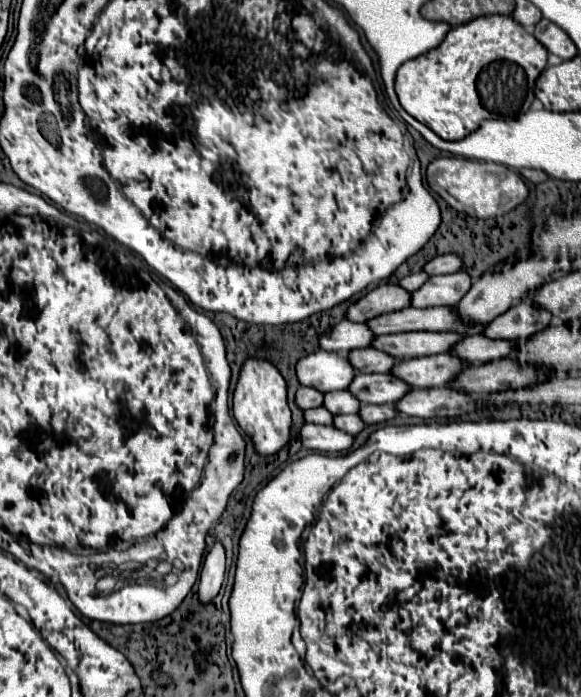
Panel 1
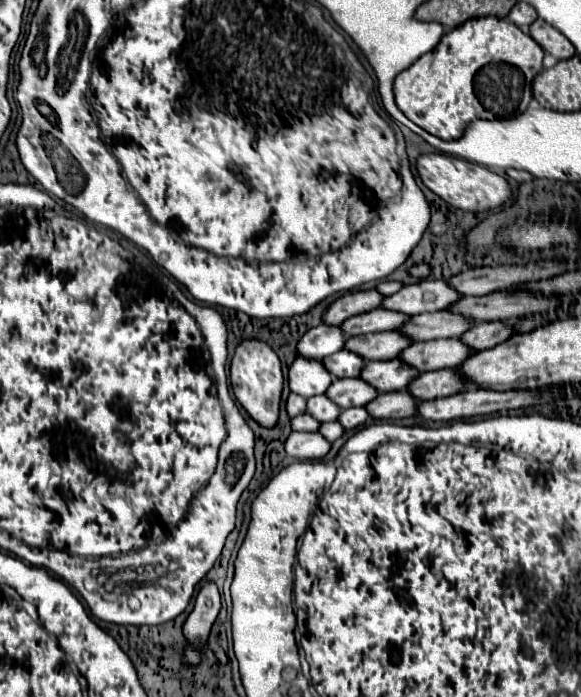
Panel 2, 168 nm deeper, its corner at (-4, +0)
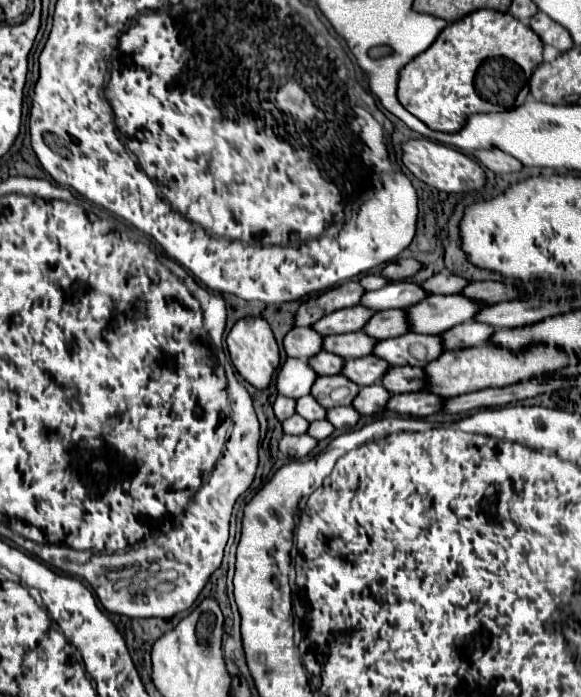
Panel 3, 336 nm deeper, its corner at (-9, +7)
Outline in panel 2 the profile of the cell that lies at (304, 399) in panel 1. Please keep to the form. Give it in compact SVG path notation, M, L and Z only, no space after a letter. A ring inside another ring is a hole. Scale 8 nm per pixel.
M289 395L287 397L287 403L285 403L285 409L287 409L287 415L289 417L295 417L295 415L301 415L305 411L305 399L301 399L299 395Z

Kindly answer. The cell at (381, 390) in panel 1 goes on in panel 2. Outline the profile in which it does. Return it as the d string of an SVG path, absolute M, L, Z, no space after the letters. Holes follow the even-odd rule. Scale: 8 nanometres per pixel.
M355 377L355 379L335 379L325 391L325 395L341 409L349 409L349 407L365 407L365 403L375 399L377 391L365 385L363 379Z

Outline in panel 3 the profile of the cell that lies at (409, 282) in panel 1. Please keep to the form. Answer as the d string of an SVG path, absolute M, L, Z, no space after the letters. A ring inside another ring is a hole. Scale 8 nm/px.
M368 274L360 280L360 284L364 290L378 290L378 288L384 288L388 284L388 278L382 274Z

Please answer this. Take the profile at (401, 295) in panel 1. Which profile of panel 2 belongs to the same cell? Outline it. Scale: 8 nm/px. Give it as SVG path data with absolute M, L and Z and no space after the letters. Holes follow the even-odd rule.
M375 289L347 293L327 307L327 311L323 313L323 323L341 325L345 319L349 319L353 315L377 309L381 305L381 299L383 299L383 295L377 295Z

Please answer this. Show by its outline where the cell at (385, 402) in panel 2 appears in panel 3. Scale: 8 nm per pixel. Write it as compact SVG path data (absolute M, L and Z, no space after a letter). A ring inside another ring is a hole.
M380 384L366 386L366 388L360 388L360 394L352 402L352 406L360 414L378 414L378 412L386 410L386 404L388 404L390 396L392 394L386 392L386 388L380 388Z

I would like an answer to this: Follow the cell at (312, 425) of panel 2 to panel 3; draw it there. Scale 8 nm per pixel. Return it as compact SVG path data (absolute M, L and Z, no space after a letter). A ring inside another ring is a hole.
M294 414L282 422L284 434L304 434L308 430L308 426L310 426L310 422L302 420L302 416L298 416L298 414Z

